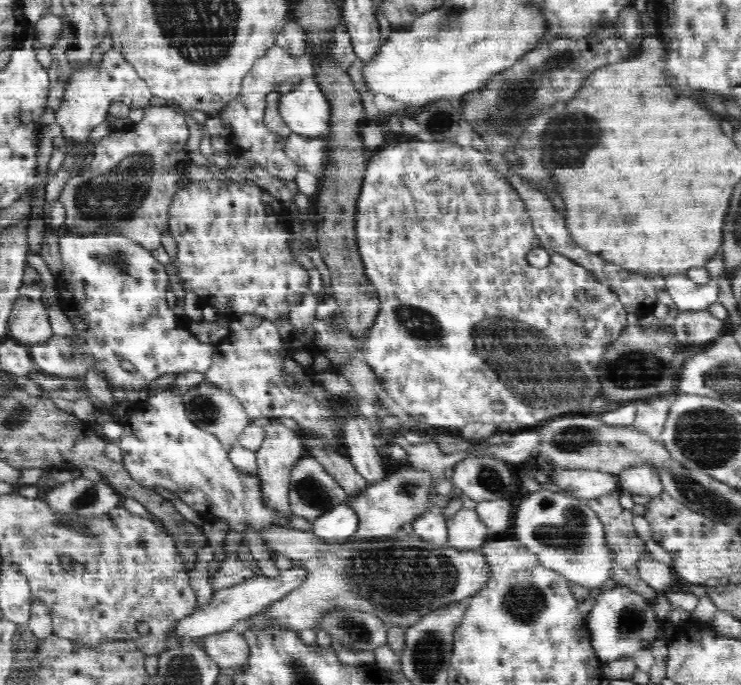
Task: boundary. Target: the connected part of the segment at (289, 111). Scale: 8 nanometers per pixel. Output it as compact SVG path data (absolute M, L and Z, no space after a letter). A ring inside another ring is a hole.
M305 79L279 98L278 112L292 133L324 137L330 130L332 107L316 80Z

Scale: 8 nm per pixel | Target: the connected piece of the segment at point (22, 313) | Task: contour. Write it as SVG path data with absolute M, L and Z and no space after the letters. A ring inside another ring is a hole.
M19 296L8 319L8 337L27 346L45 343L55 334L41 300Z

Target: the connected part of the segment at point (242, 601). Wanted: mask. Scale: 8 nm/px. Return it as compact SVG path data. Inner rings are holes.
M294 562L294 566L290 570L282 570L275 578L265 577L264 575L263 577L254 576L240 584L213 592L210 603L196 608L190 617L184 618L177 625L174 632L168 636L168 644L171 646L177 644L178 638L197 640L197 638L206 635L235 630L248 618L254 618L262 614L263 610L267 609L267 606L274 604L274 602L279 601L285 594L301 586L302 581L307 576L307 570L295 564L296 562Z

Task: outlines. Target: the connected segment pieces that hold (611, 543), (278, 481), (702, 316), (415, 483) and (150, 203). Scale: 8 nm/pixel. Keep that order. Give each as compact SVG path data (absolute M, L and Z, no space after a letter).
M618 496L606 498L606 500L614 500L614 506L610 506L610 508L608 508L608 502L606 502L606 500L602 502L602 500L604 500L604 498L590 500L588 501L588 506L590 506L593 512L596 512L598 519L604 523L603 526L606 530L606 536L608 536L607 546L615 557L614 564L612 564L612 576L610 576L611 584L628 587L631 591L637 592L647 601L652 602L660 592L640 578L636 563L640 560L640 556L651 555L634 530L632 523L634 516L630 510L624 510L621 506L618 506Z
M269 419L269 424L263 426L264 440L258 450L255 450L257 458L257 476L260 481L260 495L267 508L271 511L282 515L288 521L288 525L292 528L302 529L304 532L311 532L311 522L305 519L294 516L289 500L289 485L291 480L292 468L307 454L302 441L302 436L299 432L293 431L280 423L278 419Z
M708 310L700 311L680 311L675 317L676 320L671 321L674 326L674 336L678 344L694 344L707 345L711 341L715 341L724 332L722 327L724 321L710 314Z
M414 467L397 468L388 474L386 481L369 485L364 491L354 497L348 497L347 505L358 514L359 526L354 537L349 540L370 540L380 537L395 537L401 535L404 524L413 524L418 518L432 510L430 494L446 496L451 499L455 485L446 478L435 480L425 470Z
M171 104L150 105L143 107L143 119L131 124L131 127L112 132L108 137L98 142L94 148L94 158L87 167L79 168L66 181L59 197L65 206L65 225L71 233L110 233L118 232L126 237L132 237L138 244L149 250L158 250L162 244L162 234L169 230L170 202L175 192L178 192L180 173L178 162L190 162L186 144L190 132L186 125L185 112Z

